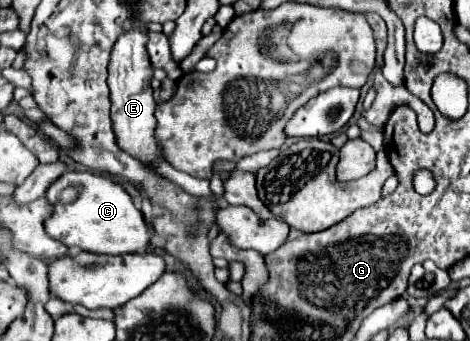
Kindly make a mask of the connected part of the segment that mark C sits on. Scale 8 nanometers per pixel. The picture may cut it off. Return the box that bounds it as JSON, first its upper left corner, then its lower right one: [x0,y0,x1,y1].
[44,171,148,255]

